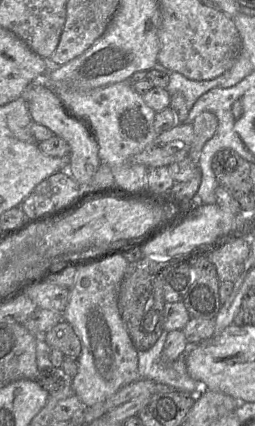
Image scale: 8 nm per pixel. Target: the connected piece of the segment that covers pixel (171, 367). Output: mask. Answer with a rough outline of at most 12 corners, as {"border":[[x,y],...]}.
{"border":[[167,333],[150,349],[137,351],[139,379],[149,379],[190,393],[204,388],[188,374],[180,355],[163,360]]}

